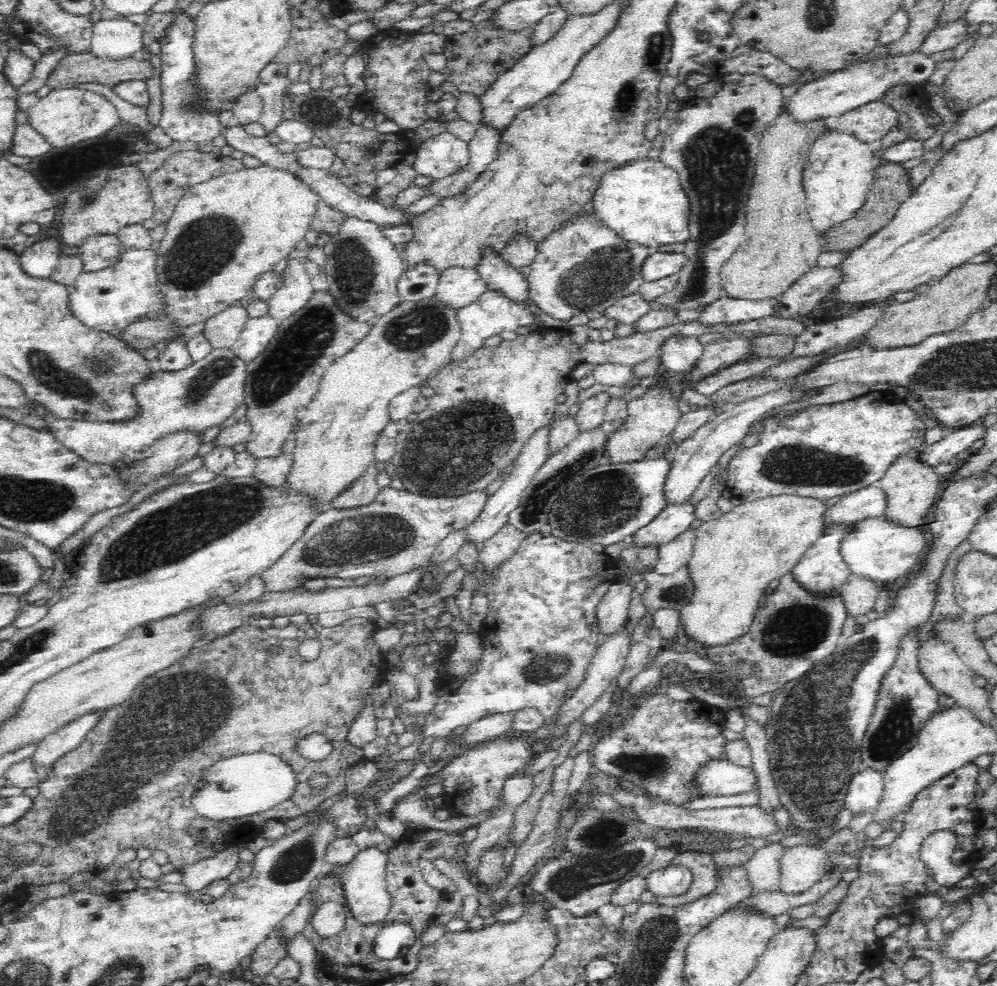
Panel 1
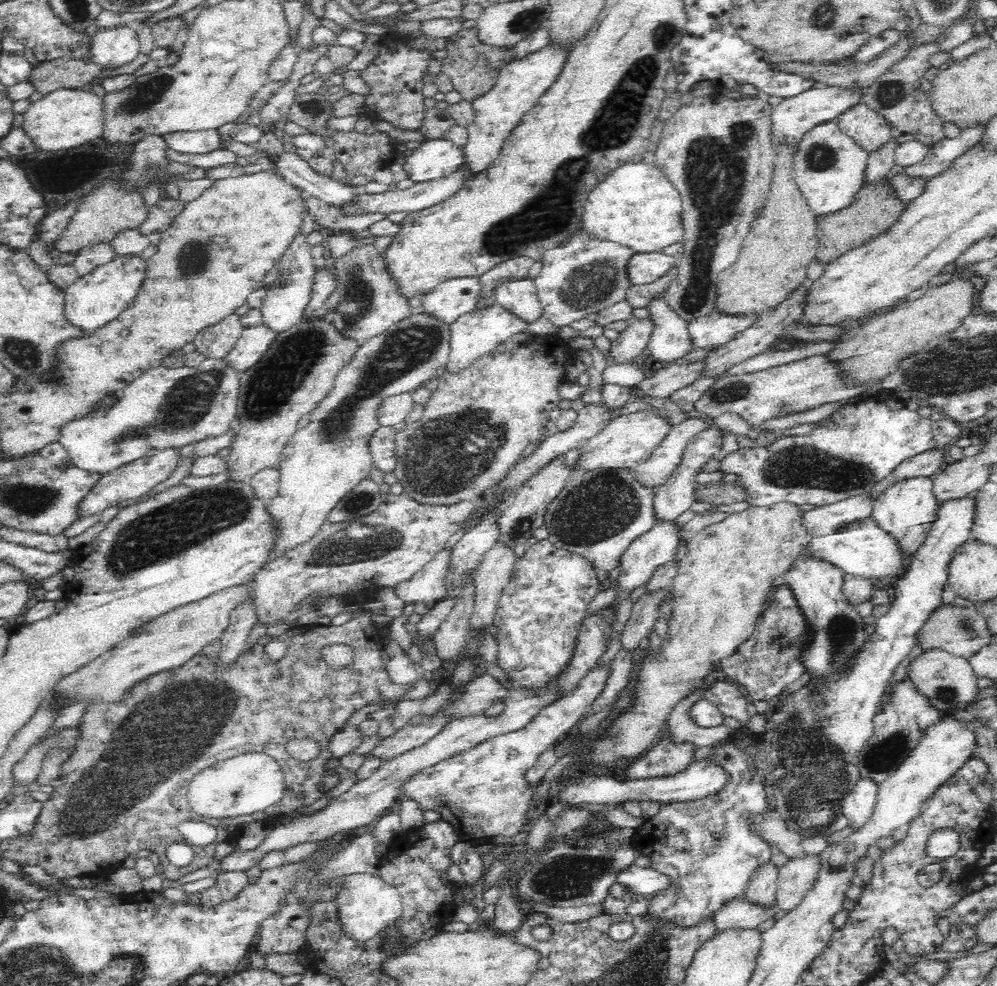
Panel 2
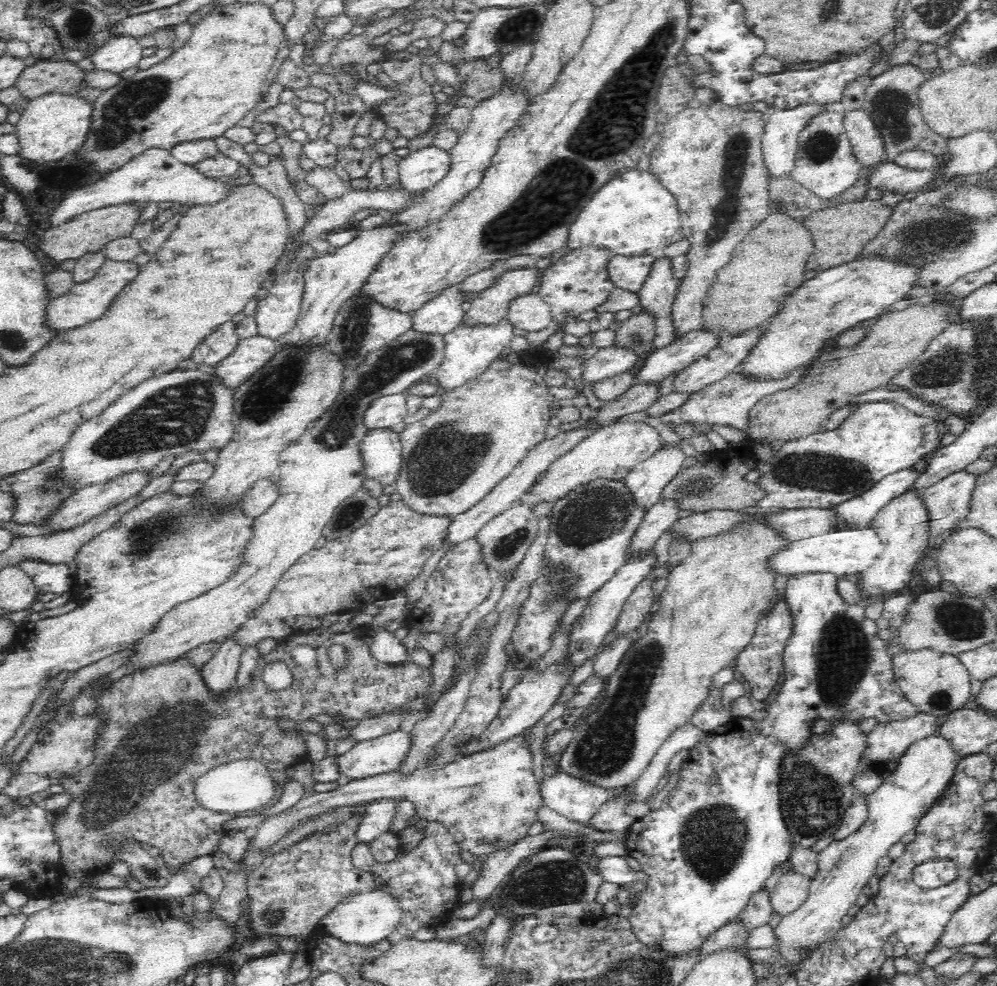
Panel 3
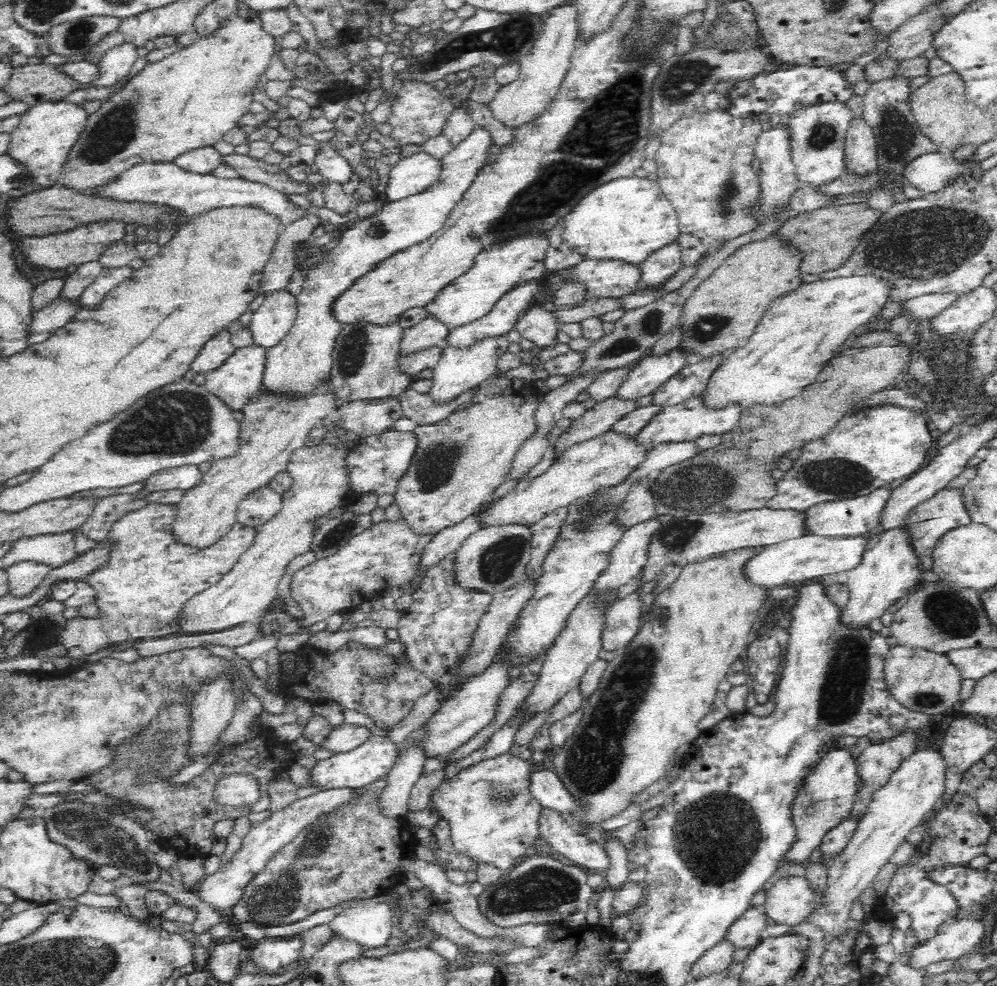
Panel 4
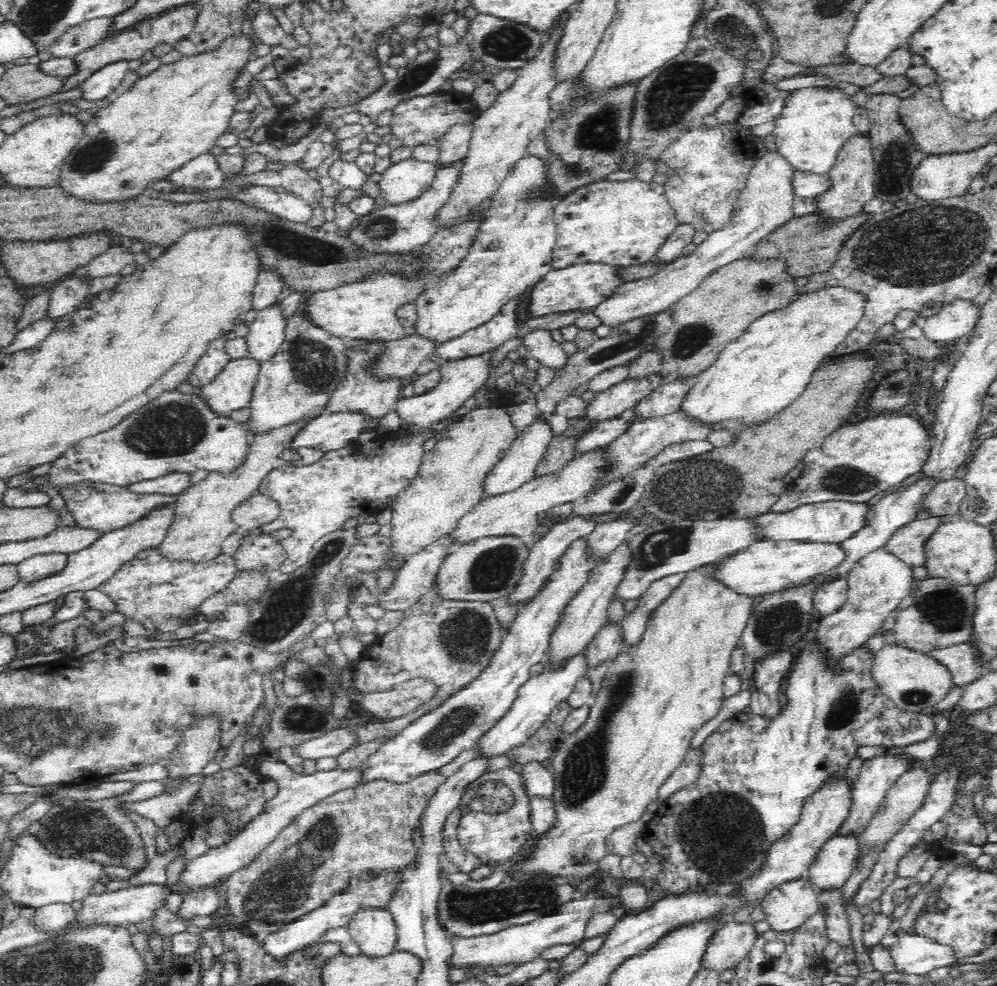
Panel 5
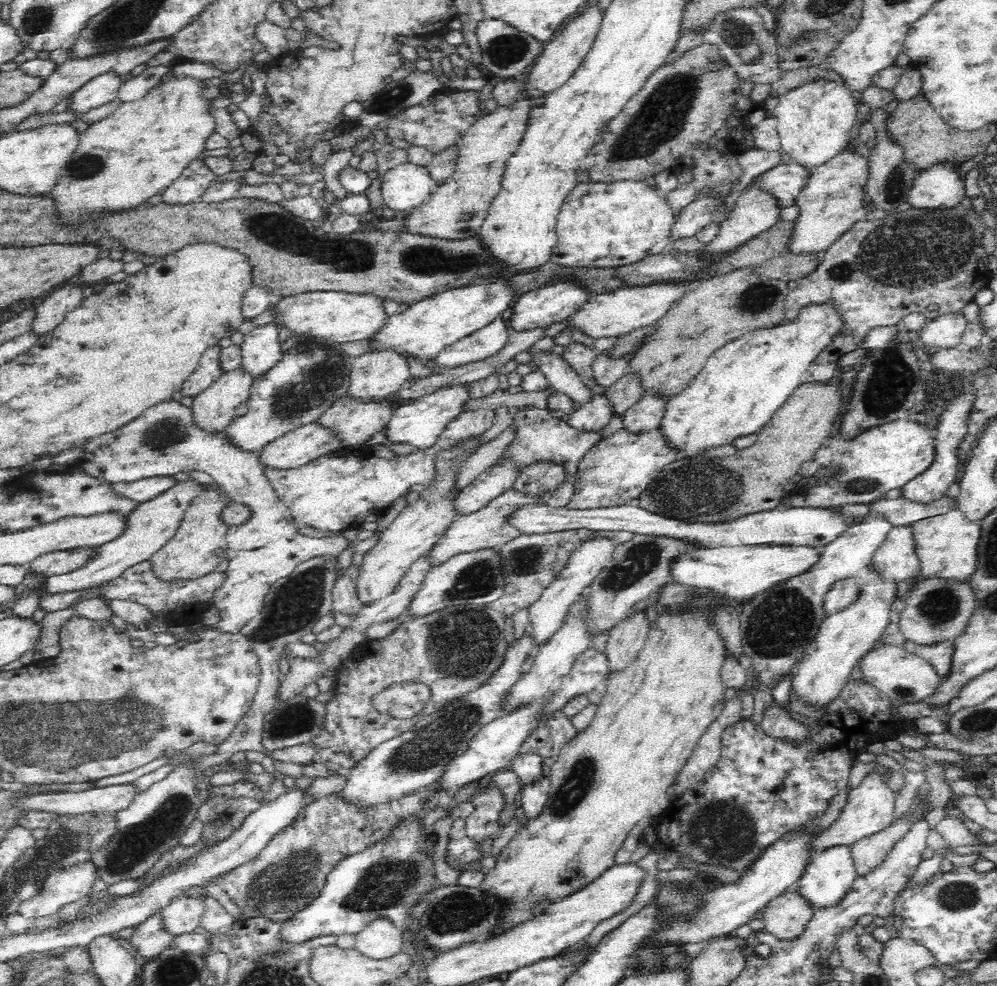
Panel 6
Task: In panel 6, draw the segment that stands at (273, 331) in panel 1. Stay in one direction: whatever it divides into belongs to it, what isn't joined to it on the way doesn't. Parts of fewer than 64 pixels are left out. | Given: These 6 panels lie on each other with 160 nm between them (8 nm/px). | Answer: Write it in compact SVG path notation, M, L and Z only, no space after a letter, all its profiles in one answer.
M246 368L223 372L206 390L193 397L196 424L208 431L226 429L237 416L234 410L250 396L252 375Z

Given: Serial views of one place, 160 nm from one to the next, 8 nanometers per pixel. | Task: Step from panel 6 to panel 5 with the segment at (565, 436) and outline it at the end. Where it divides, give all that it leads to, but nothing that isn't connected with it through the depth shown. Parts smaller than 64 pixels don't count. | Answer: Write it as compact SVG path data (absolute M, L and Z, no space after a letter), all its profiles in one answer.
M634 415L632 420L623 420L621 417L614 417L608 420L600 421L590 432L581 435L580 441L576 443L574 453L594 450L598 447L606 447L621 438L628 428L635 422L639 421L638 415Z

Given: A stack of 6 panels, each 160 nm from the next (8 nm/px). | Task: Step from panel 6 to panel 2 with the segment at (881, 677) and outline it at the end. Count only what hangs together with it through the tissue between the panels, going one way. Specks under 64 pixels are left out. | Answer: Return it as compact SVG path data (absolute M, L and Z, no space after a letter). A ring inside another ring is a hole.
M942 648L926 649L920 653L910 662L907 675L920 693L926 695L942 714L954 712L956 709L972 710L980 702L977 676L971 664L965 658L954 656ZM977 689L978 694L976 694Z

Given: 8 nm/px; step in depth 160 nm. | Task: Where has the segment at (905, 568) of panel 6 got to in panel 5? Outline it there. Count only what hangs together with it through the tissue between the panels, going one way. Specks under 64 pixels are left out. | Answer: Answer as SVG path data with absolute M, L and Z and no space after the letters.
M933 515L926 520L912 519L898 528L884 547L912 567L925 567L927 542L946 521L944 515Z

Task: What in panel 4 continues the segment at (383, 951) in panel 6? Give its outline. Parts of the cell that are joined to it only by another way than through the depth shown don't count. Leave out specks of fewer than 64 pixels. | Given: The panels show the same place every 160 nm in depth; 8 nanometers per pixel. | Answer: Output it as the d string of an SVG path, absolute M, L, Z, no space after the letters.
M378 898L356 899L349 902L330 922L327 928L338 937L344 937L364 948L382 946L392 934L394 906Z

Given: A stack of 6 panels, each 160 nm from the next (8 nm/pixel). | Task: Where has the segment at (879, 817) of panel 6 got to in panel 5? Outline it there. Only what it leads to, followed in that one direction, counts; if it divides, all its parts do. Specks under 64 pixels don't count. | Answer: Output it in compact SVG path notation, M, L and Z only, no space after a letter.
M883 754L863 761L858 778L853 788L853 804L846 818L844 825L838 830L838 834L854 834L860 836L861 832L870 823L870 818L876 812L880 802L884 802L887 797L888 790L893 786L893 783L900 777L900 774L905 774L908 768L912 765L912 759L903 754Z

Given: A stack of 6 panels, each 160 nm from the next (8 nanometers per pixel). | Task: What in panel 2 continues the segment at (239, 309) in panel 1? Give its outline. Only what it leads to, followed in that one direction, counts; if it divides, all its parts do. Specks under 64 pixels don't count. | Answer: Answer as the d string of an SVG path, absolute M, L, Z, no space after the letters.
M230 314L218 324L208 326L192 341L196 351L206 358L225 358L233 350L245 327L238 314Z

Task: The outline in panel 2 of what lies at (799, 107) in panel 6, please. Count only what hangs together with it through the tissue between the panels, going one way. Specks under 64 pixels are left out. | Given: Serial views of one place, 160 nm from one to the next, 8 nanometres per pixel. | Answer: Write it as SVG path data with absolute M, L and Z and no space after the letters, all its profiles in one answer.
M836 120L822 123L809 130L797 144L795 181L817 216L827 217L852 206L865 185L869 152L855 139L844 134Z

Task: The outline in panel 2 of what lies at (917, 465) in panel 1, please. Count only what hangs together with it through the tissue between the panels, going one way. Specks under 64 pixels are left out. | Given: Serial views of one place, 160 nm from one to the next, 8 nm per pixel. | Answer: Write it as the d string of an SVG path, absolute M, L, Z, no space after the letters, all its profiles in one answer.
M920 475L902 477L892 481L874 500L871 517L880 528L898 539L904 558L912 557L926 536L925 529L936 520L938 500L936 500L933 488L934 477Z

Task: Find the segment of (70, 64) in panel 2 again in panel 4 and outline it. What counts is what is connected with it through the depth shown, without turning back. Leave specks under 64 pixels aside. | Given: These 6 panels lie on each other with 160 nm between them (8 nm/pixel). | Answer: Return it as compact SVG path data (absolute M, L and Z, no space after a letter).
M28 63L14 68L4 92L10 94L11 100L22 100L32 106L37 102L62 99L80 88L82 85L58 65Z

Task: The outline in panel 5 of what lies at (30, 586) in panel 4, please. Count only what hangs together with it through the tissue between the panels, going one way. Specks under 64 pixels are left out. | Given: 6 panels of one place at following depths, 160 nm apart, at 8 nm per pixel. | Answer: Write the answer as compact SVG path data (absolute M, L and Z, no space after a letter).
M42 553L31 556L16 564L19 581L26 584L38 579L55 574L64 568L67 554L64 553Z

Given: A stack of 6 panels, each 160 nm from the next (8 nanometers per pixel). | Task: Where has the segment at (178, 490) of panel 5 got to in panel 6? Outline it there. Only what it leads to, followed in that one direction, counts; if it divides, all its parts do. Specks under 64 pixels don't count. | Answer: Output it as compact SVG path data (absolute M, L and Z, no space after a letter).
M154 477L138 482L118 482L112 483L112 489L118 494L136 500L136 502L143 503L164 492L168 492L172 486L178 484L173 477Z

